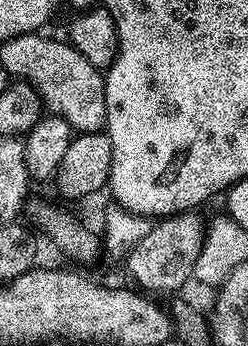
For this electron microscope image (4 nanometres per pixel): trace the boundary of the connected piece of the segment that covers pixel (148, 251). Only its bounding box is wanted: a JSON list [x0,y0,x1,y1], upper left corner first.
[124,213,207,292]

